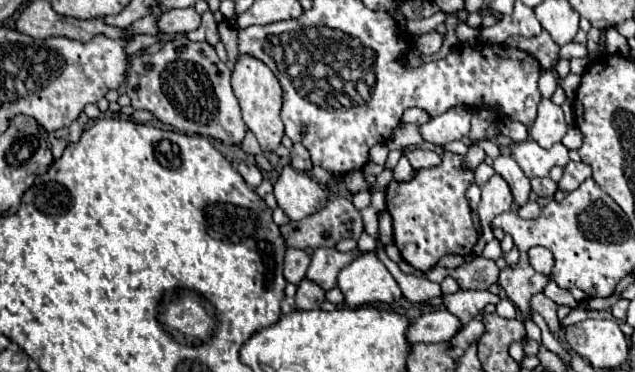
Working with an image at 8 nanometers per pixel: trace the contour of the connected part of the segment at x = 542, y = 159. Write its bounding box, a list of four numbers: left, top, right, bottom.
[510,139,570,179]

